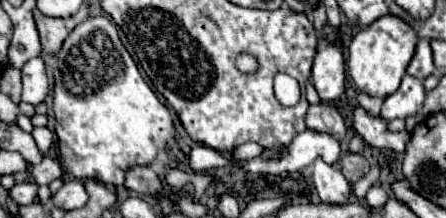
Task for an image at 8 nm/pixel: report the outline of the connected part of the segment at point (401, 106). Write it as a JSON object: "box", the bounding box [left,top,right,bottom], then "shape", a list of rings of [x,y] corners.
{"box":[382,75,426,121],"shape":[[[404,75],[398,91],[384,99],[382,119],[390,121],[390,119],[406,119],[410,115],[416,115],[418,109],[422,109],[424,97],[426,91],[422,81],[412,75]]]}

